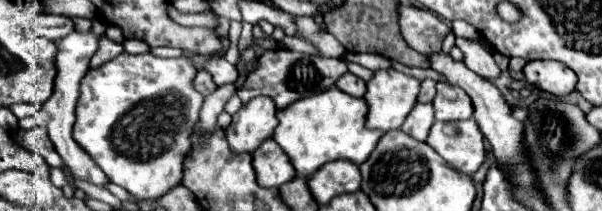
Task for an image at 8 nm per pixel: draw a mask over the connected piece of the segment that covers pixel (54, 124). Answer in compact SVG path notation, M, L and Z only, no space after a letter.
M94 18L92 32L88 32L88 34L72 32L70 36L66 36L66 38L62 38L62 40L56 42L56 48L58 48L56 50L56 70L58 72L56 72L56 80L54 80L54 92L52 92L52 96L42 106L50 114L50 122L46 124L48 136L50 136L52 144L54 144L54 148L56 148L56 152L62 156L64 164L70 168L70 172L74 174L74 178L92 182L92 184L96 184L100 188L106 188L108 178L106 178L106 174L94 162L90 162L90 156L86 156L82 152L82 148L78 148L78 144L72 138L72 124L74 124L74 108L76 108L76 98L78 98L78 84L80 84L82 76L88 72L88 62L90 62L92 54L98 48L96 40L98 40L100 34L104 34L106 26L108 24L104 20Z

